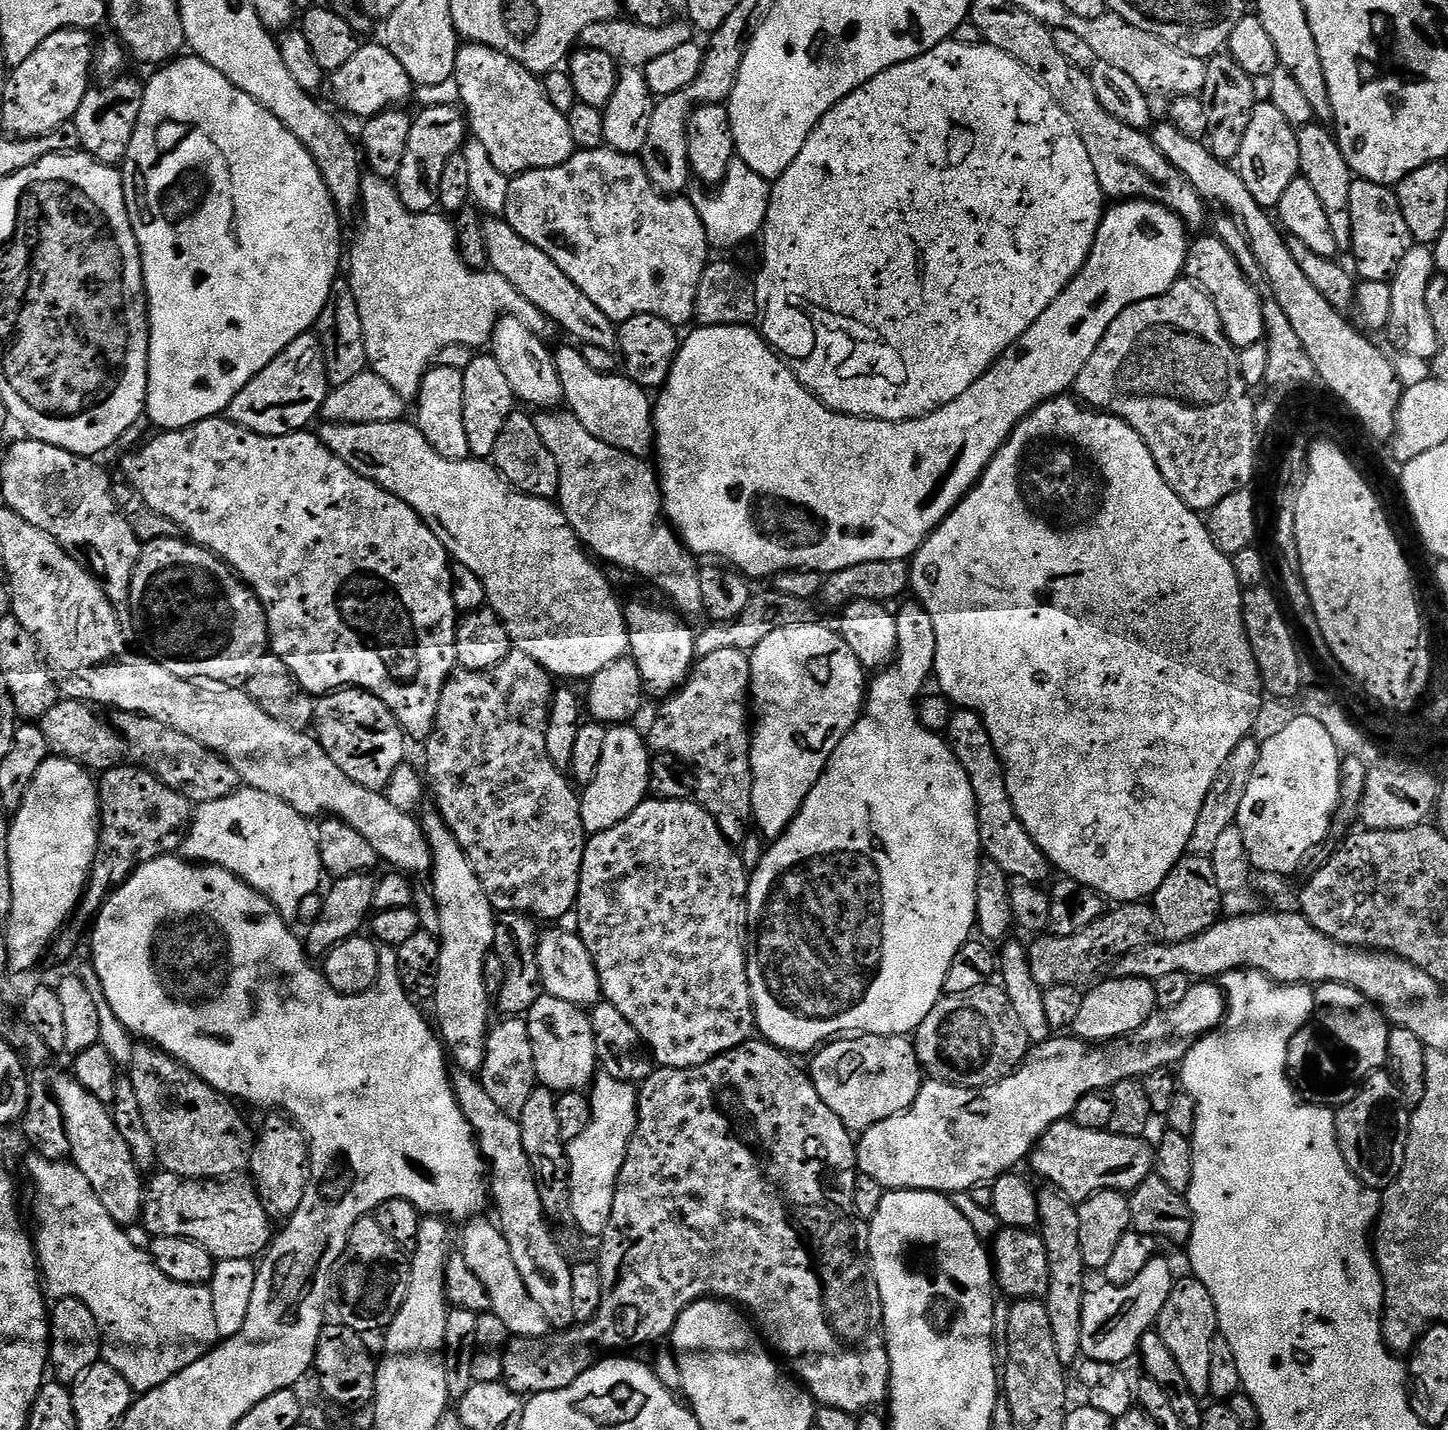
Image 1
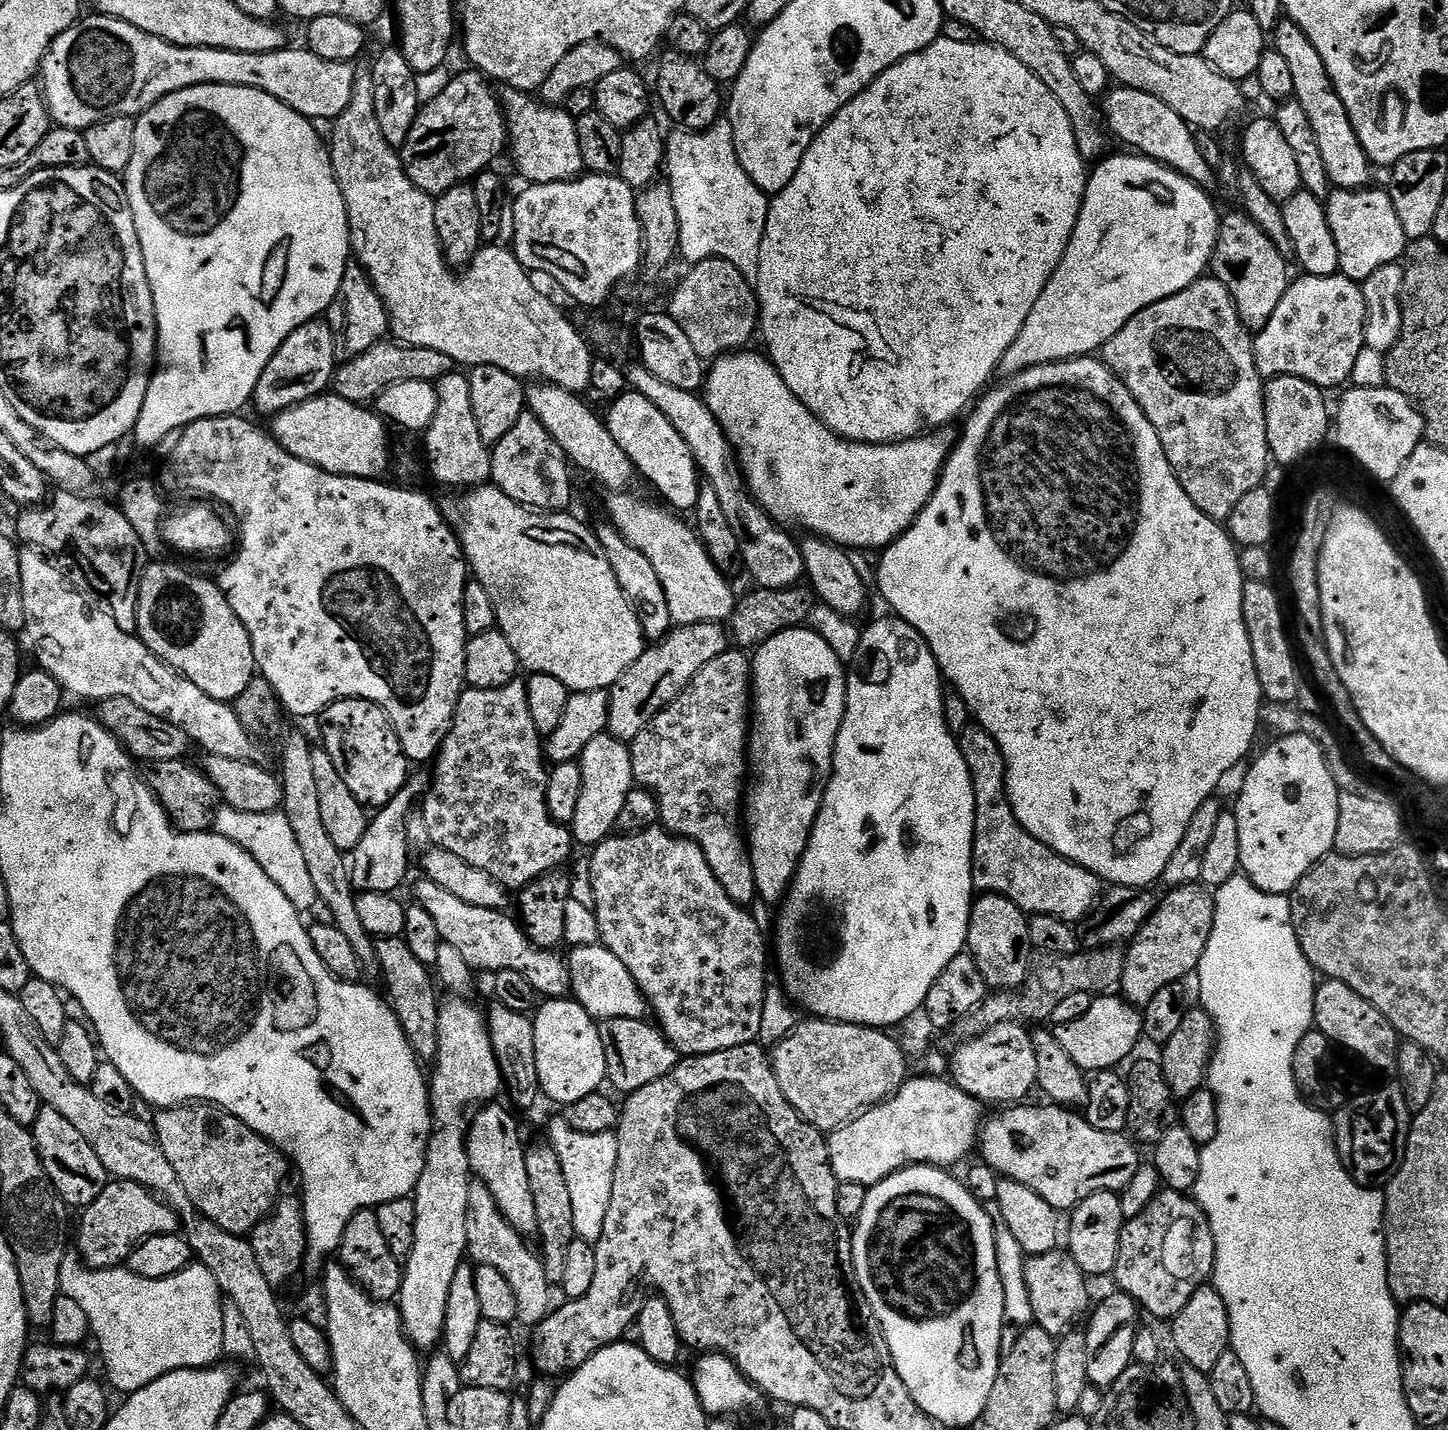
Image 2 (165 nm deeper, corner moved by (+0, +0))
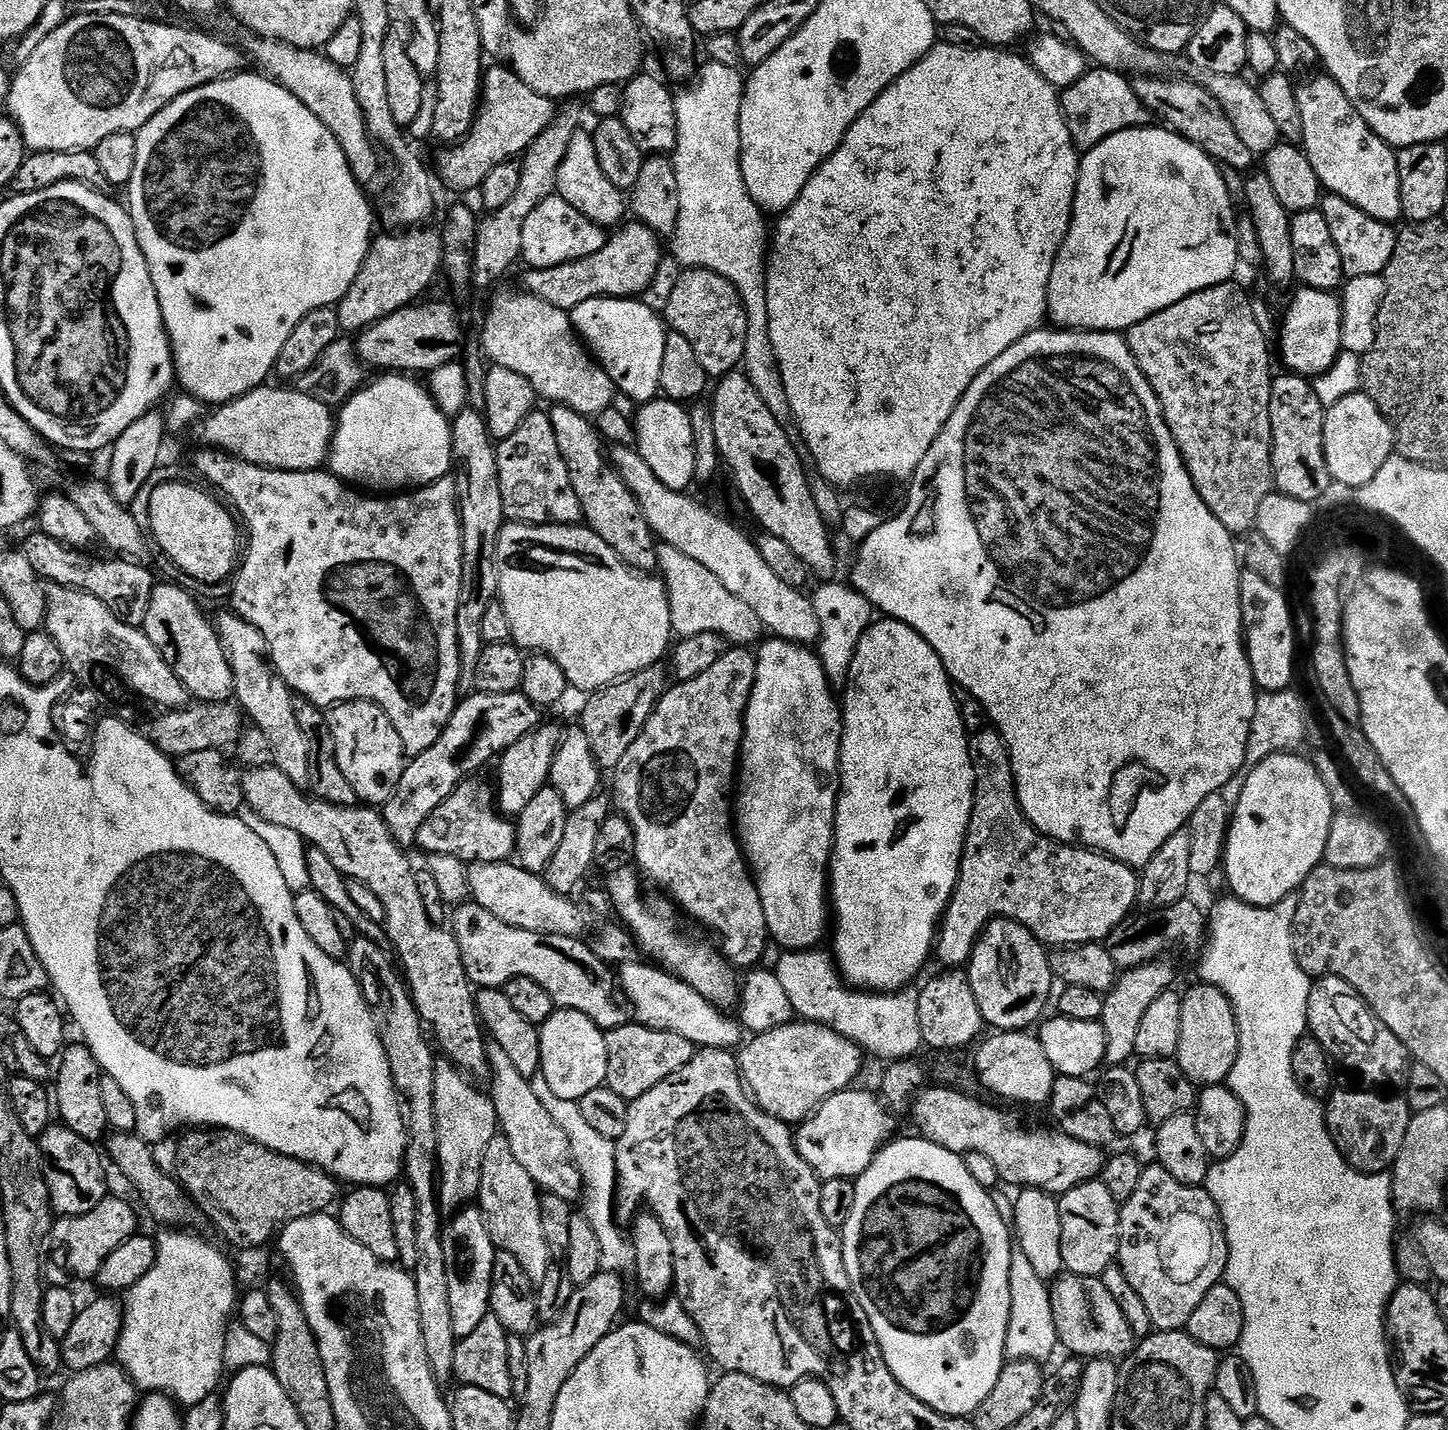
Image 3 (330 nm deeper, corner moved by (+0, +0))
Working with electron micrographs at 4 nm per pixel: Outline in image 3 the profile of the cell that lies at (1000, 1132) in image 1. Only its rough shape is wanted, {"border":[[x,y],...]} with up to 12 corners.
{"border":[[834,1094],[795,1129],[821,1181],[856,1180],[893,1139],[879,1095]]}

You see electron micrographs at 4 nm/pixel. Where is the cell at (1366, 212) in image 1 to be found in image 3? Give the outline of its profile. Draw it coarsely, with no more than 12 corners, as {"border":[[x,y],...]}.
{"border":[[1325,195],[1326,218],[1348,280],[1379,276],[1397,229],[1346,198]]}

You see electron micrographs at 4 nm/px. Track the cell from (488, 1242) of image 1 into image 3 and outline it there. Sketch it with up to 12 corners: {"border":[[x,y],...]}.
{"border":[[497,1134],[478,1207],[533,1286],[552,1261],[541,1195]]}

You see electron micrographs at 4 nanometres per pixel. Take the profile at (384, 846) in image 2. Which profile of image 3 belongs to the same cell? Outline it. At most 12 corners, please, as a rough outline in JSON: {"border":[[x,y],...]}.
{"border":[[524,693],[459,701],[382,806],[394,842],[542,723]]}

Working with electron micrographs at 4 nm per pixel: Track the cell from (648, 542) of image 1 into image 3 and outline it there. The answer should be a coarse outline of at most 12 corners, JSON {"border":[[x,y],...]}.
{"border":[[657,543],[677,637],[761,639],[758,614],[706,566]]}

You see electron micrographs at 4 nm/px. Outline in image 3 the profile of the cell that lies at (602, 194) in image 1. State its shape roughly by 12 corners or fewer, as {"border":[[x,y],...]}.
{"border":[[553,194],[526,218],[529,269],[598,254],[605,229]]}

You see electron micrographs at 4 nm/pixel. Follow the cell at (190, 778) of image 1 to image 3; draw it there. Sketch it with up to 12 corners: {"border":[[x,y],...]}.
{"border":[[274,766],[244,803],[382,902],[425,1029],[487,1077],[462,950],[430,922],[414,867],[372,806],[309,798]]}

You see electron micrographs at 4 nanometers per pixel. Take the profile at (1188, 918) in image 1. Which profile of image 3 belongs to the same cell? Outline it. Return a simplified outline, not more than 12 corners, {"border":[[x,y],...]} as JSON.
{"border":[[1161,958],[1121,971],[1104,996],[1105,1061],[1136,1056],[1146,1009],[1176,972]]}

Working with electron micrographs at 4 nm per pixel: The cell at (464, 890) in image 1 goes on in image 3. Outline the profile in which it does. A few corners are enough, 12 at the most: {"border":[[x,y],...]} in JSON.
{"border":[[437,1063],[438,1203],[479,1197],[498,1134],[491,1095]]}

